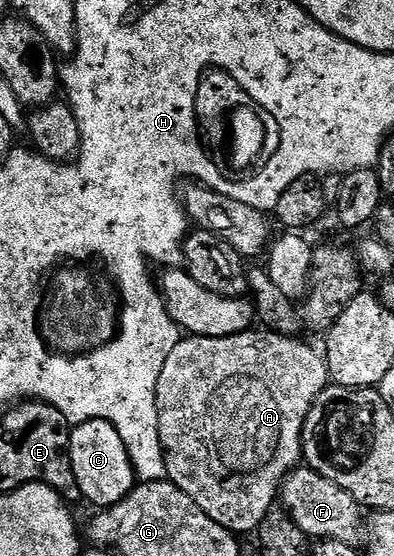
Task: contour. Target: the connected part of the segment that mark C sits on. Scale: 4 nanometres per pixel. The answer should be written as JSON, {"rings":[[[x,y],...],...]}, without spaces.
{"rings":[[[80,421],[70,430],[71,470],[75,476],[74,488],[96,510],[112,509],[137,484],[131,456],[127,453],[121,435],[107,421]]]}

